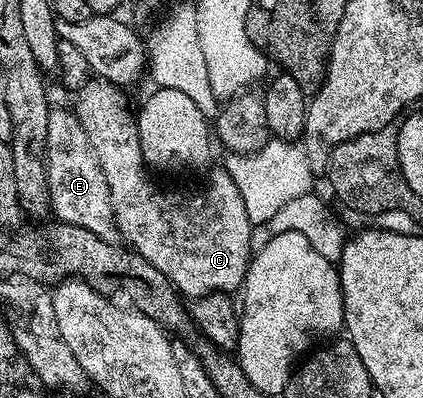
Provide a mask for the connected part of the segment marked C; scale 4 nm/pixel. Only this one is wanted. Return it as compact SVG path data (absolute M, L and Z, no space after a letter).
M101 79L87 80L83 88L76 93L76 112L94 149L98 166L104 173L112 199L114 224L118 226L121 240L133 252L148 259L148 263L152 263L156 271L166 276L183 298L193 299L209 293L233 294L241 290L252 256L252 224L245 211L240 191L222 167L218 167L218 170L207 179L203 189L194 189L191 193L157 189L150 182L148 166L142 159L135 114L132 109L130 113L129 107L126 106L126 97L122 93L125 92L119 86Z

